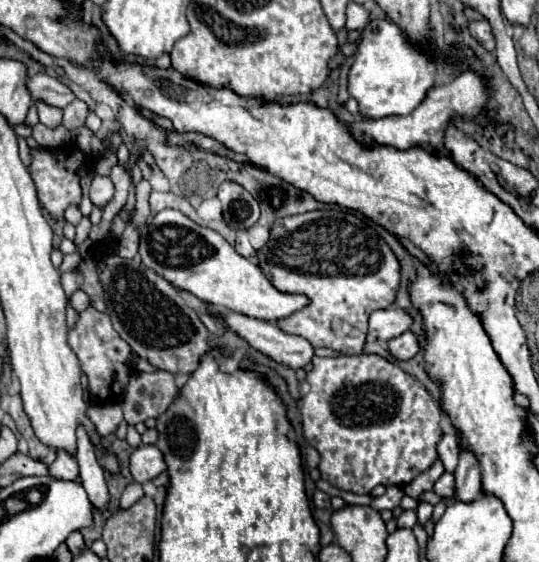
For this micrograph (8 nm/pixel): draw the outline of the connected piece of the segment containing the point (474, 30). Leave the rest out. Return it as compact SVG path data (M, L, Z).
M472 19L472 21L468 21L468 31L486 51L494 49L494 37L492 37L492 29L490 29L488 21L474 21Z

